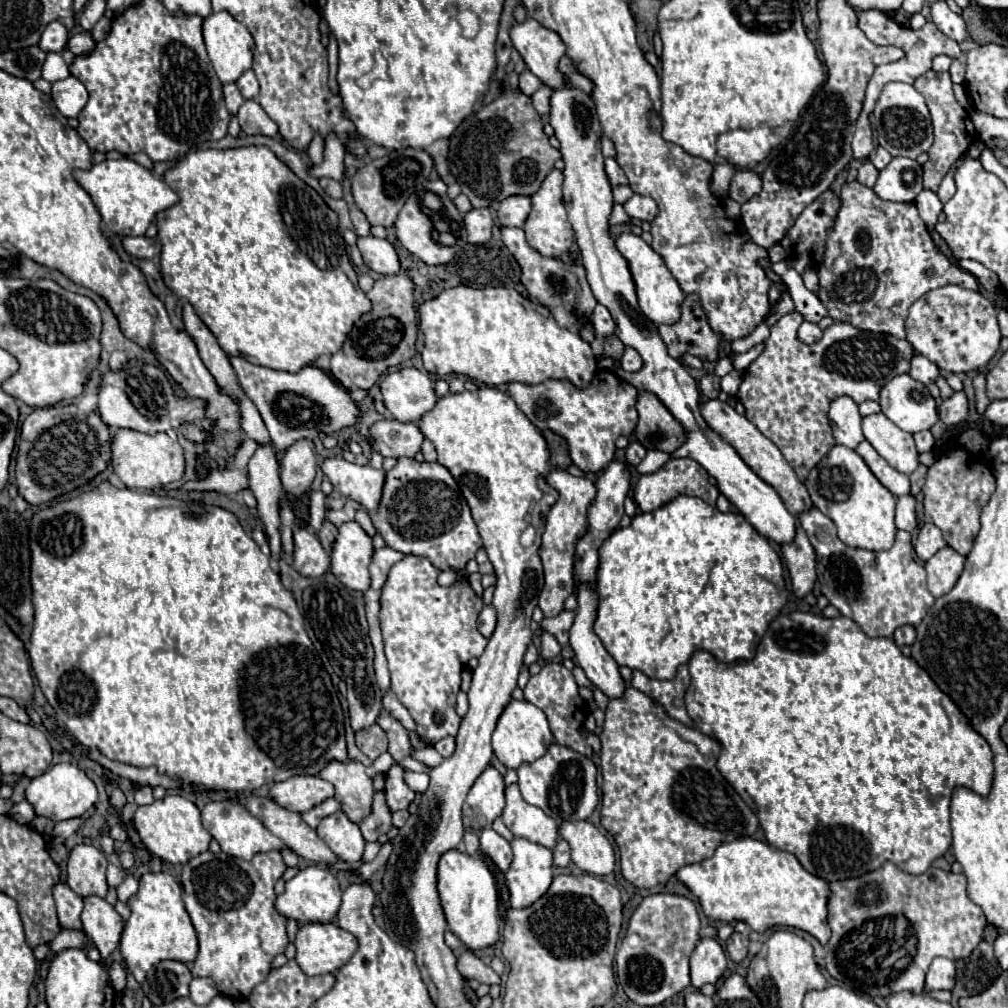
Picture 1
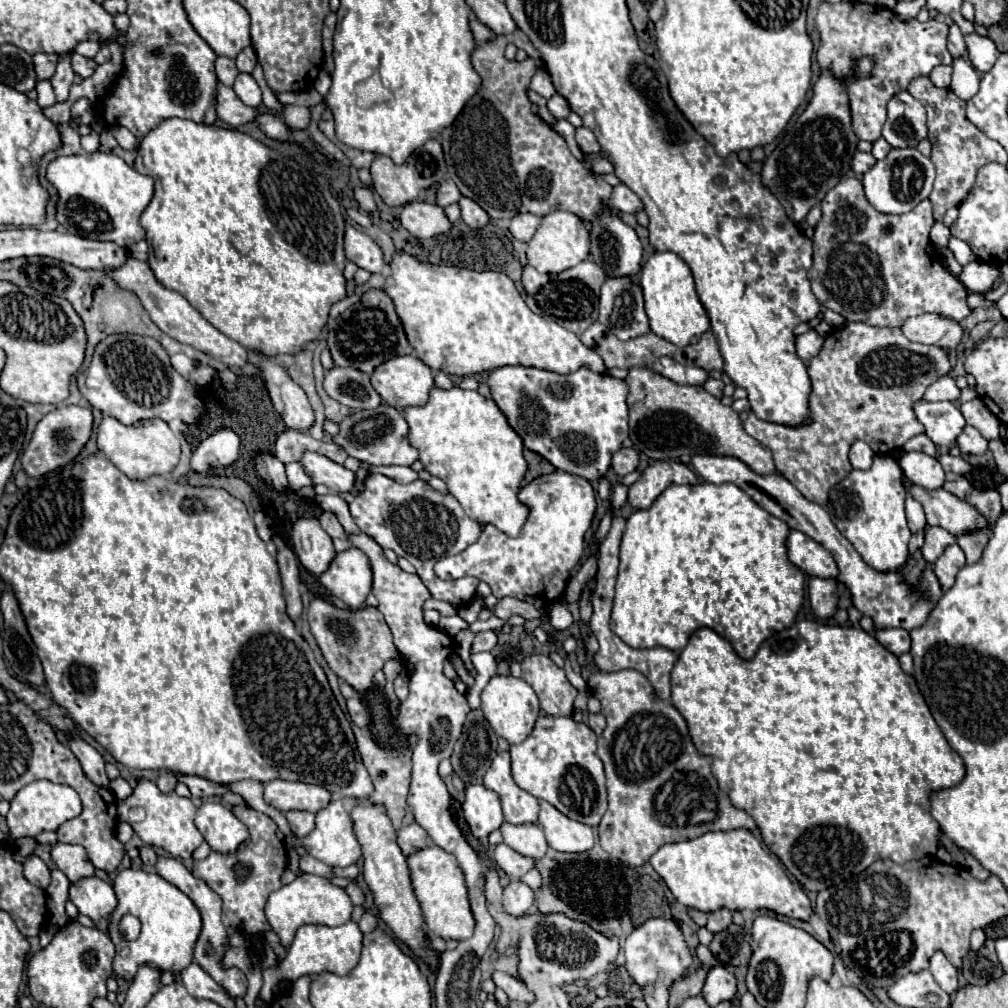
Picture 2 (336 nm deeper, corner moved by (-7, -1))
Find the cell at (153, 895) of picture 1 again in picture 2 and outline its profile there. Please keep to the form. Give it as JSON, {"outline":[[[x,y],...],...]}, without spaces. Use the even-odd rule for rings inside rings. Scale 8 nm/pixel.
{"outline":[[[132,868],[118,872],[112,884],[118,896],[118,906],[112,912],[110,924],[110,938],[116,946],[114,974],[130,982],[140,966],[150,966],[158,972],[180,972],[194,962],[194,944],[202,930],[202,918],[194,902],[184,892],[154,872]],[[124,914],[132,914],[142,922],[142,932],[136,940],[126,940],[118,932],[118,924]]]}

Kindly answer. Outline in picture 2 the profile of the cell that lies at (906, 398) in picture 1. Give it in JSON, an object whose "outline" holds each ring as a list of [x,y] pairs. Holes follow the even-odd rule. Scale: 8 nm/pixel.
{"outline":[[[922,398],[922,400],[916,400],[914,414],[918,422],[924,426],[926,436],[938,448],[950,446],[966,424],[964,416],[952,402],[928,402]]]}

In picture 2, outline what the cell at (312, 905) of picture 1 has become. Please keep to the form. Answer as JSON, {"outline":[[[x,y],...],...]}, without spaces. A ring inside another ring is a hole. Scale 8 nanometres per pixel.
{"outline":[[[300,874],[294,882],[282,886],[280,890],[272,892],[266,902],[266,918],[272,930],[280,936],[284,946],[290,946],[294,934],[304,924],[326,924],[326,926],[342,926],[350,920],[352,902],[344,888],[334,886],[328,878],[316,874]]]}

